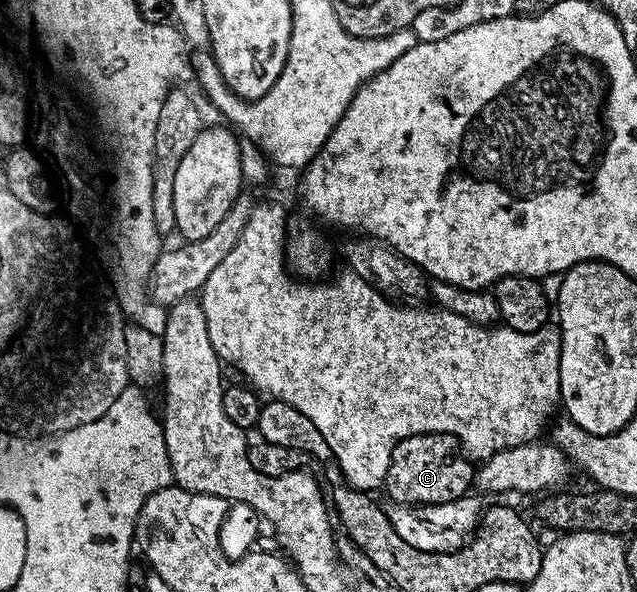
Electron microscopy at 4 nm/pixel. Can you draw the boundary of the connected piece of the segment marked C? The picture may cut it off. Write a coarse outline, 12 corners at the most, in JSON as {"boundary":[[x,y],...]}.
{"boundary":[[410,435],[393,449],[394,503],[444,503],[477,471],[453,435]]}

